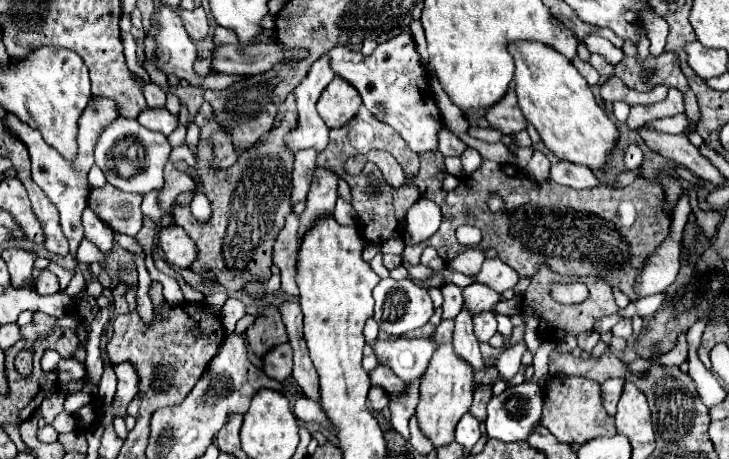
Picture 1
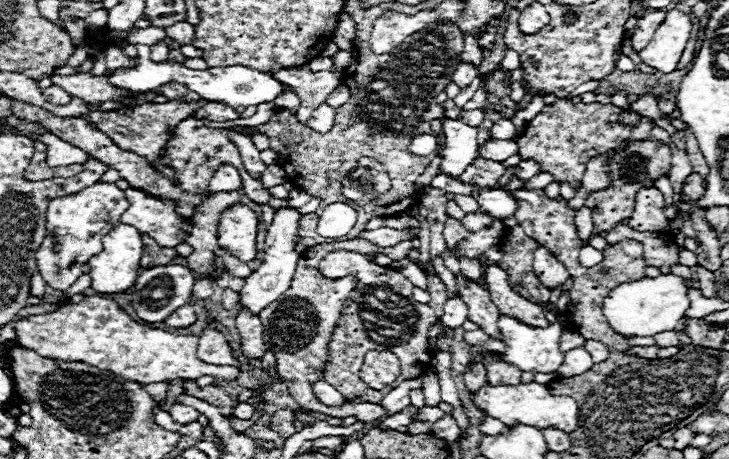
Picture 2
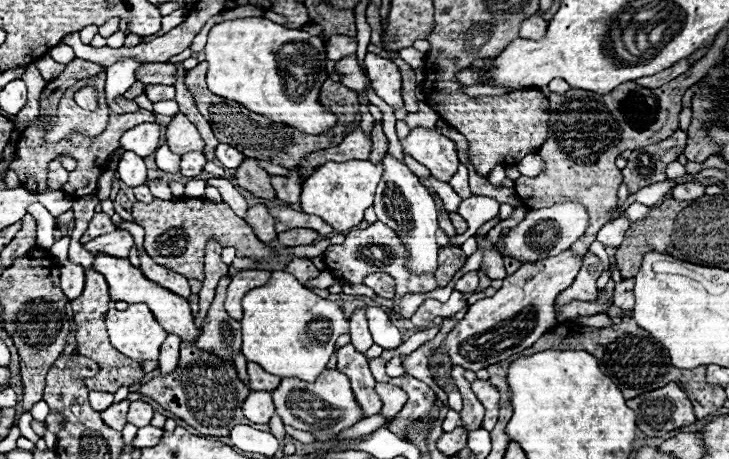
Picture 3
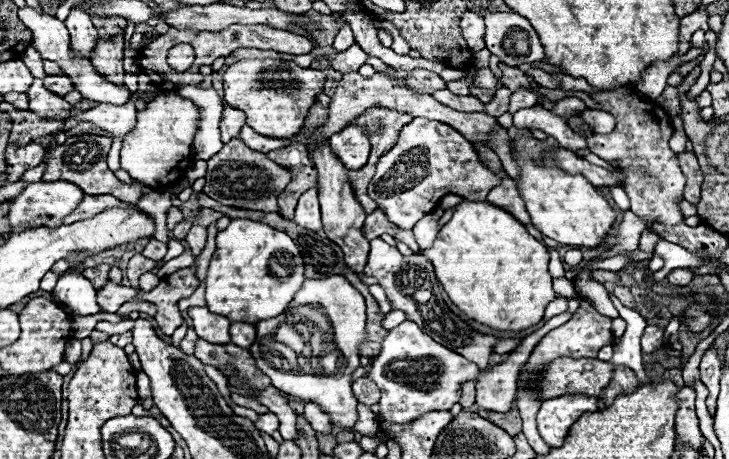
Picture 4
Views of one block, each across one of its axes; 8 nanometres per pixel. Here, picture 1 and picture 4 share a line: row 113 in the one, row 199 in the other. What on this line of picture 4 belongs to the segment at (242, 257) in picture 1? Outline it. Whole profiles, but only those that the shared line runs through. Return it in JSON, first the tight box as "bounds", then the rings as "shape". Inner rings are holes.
{"bounds":[268,144,316,218],"shape":[[[290,144],[288,148],[280,148],[276,152],[268,152],[268,158],[274,160],[276,164],[292,170],[292,182],[280,192],[278,196],[278,206],[280,214],[284,218],[294,216],[296,200],[312,186],[316,186],[316,168],[308,156],[308,146],[306,144]]]}

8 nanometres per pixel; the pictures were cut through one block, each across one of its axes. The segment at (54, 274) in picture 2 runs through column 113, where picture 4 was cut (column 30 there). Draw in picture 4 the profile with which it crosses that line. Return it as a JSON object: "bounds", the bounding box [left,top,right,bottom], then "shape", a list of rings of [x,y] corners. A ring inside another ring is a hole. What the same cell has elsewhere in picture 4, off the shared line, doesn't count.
{"bounds":[6,182,84,232],"shape":[[[32,182],[16,198],[12,198],[6,218],[12,232],[26,232],[28,228],[40,226],[58,228],[60,224],[64,224],[64,216],[68,216],[68,212],[72,212],[72,208],[80,204],[80,196],[84,196],[84,192],[72,182]]]}

